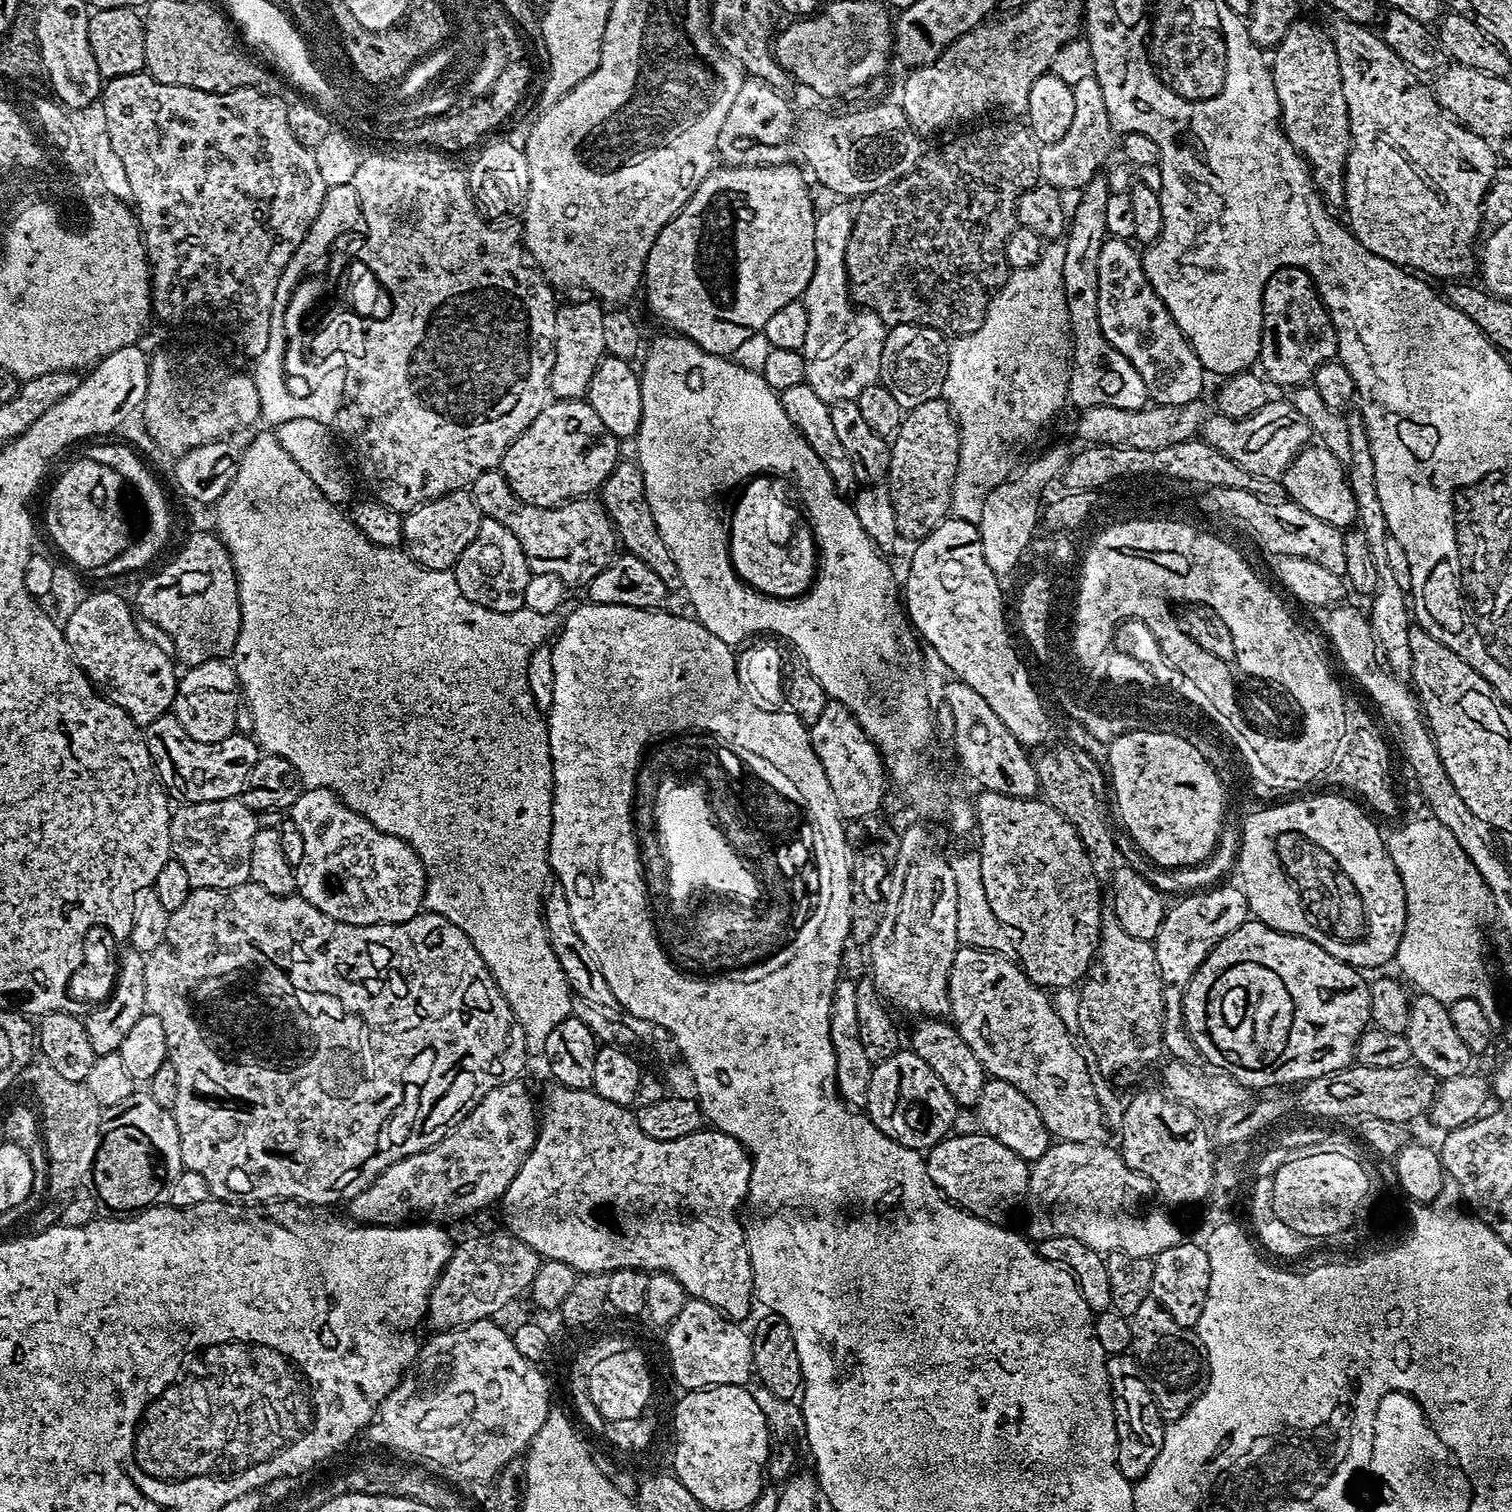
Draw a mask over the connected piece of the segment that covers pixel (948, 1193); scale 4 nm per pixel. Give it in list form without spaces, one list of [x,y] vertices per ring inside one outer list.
[[[983,1131],[965,1136],[949,1134],[927,1149],[926,1159],[930,1182],[941,1196],[958,1208],[991,1224],[1000,1224],[1016,1207],[1025,1203],[1028,1194],[1029,1161],[1018,1158],[1014,1150],[1006,1150],[1002,1142],[984,1135]]]

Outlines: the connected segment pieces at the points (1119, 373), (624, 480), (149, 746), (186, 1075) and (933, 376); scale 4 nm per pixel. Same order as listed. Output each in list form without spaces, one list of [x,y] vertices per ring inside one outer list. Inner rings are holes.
[[[1098,173],[1079,191],[1080,196],[1063,243],[1063,290],[1068,311],[1068,330],[1074,340],[1072,364],[1066,376],[1066,396],[1078,410],[1098,405],[1114,409],[1138,410],[1149,405],[1148,391],[1142,376],[1121,351],[1117,350],[1102,334],[1098,322],[1098,257],[1106,232],[1106,209],[1112,193],[1107,178]]]
[[[617,463],[616,469],[608,475],[604,485],[598,489],[598,499],[616,527],[619,543],[623,547],[625,544],[628,547],[625,549],[631,555],[642,558],[642,562],[646,562],[646,566],[650,566],[650,570],[654,570],[654,574],[662,578],[667,588],[670,590],[683,589],[684,583],[682,574],[678,570],[678,562],[674,562],[674,554],[670,554],[670,546],[666,546],[666,542],[662,542],[662,534],[658,534],[658,526],[654,522],[654,514],[646,498],[644,475],[639,463],[624,463]]]
[[[171,711],[162,713],[154,722],[143,725],[146,750],[150,750],[152,764],[156,768],[156,775],[160,777],[160,783],[164,785],[164,791],[173,801],[185,804],[197,804],[198,802],[218,802],[219,800],[235,800],[243,793],[250,778],[250,770],[254,770],[254,762],[262,755],[262,749],[252,736],[233,734],[222,738],[220,744],[210,742],[198,742],[182,730],[178,718]]]
[[[251,882],[239,884],[233,888],[193,888],[186,898],[186,902],[182,902],[182,906],[178,906],[178,910],[168,913],[166,938],[160,943],[158,950],[147,953],[144,961],[144,973],[146,974],[146,1002],[144,1007],[151,1015],[158,1018],[158,1022],[162,1022],[162,1030],[166,1034],[167,1063],[172,1064],[178,1074],[178,1098],[174,1101],[174,1106],[170,1111],[172,1117],[176,1119],[178,1142],[180,1143],[180,1153],[182,1154],[184,1168],[194,1170],[194,1174],[202,1177],[206,1182],[208,1195],[211,1199],[222,1200],[225,1204],[259,1206],[269,1202],[295,1202],[301,1206],[324,1206],[320,1204],[336,1204],[339,1200],[351,1202],[355,1196],[362,1194],[365,1183],[358,1176],[347,1175],[356,1170],[359,1170],[362,1174],[367,1172],[368,1168],[364,1164],[372,1160],[377,1140],[376,1131],[383,1121],[383,1116],[387,1116],[388,1112],[391,1112],[391,1108],[401,1103],[402,1098],[409,1093],[409,1090],[404,1087],[404,1080],[412,1081],[412,1076],[420,1076],[420,1084],[424,1084],[424,1080],[428,1080],[428,1072],[432,1072],[432,1080],[436,1080],[436,1076],[440,1076],[440,1072],[444,1072],[444,1068],[456,1068],[464,1060],[466,1068],[486,1068],[486,1066],[494,1066],[496,1064],[496,1073],[498,1073],[499,1077],[503,1077],[509,1082],[521,1079],[525,1075],[523,1073],[524,1063],[530,1059],[530,1053],[526,1046],[526,1034],[522,1030],[522,1026],[516,1016],[512,1015],[512,1010],[509,1008],[506,998],[500,993],[500,987],[496,985],[496,980],[492,977],[492,971],[486,966],[486,962],[482,962],[478,950],[474,950],[474,942],[470,938],[466,938],[466,934],[462,930],[458,930],[458,926],[454,926],[454,922],[450,922],[446,918],[442,918],[440,914],[434,914],[427,910],[421,911],[419,916],[410,918],[401,924],[358,926],[357,924],[338,922],[334,918],[322,914],[322,910],[310,906],[310,902],[306,902],[298,894],[275,896],[270,894],[268,890],[262,890],[262,886]],[[286,968],[288,968],[288,976],[290,978],[296,976],[296,986],[290,984],[284,978],[282,970],[286,970]],[[408,1064],[412,1064],[412,1068],[416,1068],[416,1072],[408,1072]]]
[[[917,324],[891,325],[882,346],[879,383],[894,394],[898,406],[905,410],[937,399],[943,393],[944,379],[948,376],[949,347],[944,333],[933,328]]]

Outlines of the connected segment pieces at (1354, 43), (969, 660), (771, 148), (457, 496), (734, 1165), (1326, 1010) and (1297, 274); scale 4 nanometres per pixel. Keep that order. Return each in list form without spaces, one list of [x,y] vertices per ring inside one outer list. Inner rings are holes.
[[[1336,18],[1332,32],[1330,28],[1342,94],[1348,107],[1350,147],[1342,169],[1347,227],[1351,228],[1358,242],[1366,250],[1378,254],[1378,258],[1386,258],[1428,278],[1437,276],[1443,282],[1463,281],[1471,272],[1473,275],[1478,264],[1476,231],[1482,224],[1477,212],[1498,166],[1492,157],[1493,147],[1483,136],[1474,134],[1445,115],[1429,89],[1427,92],[1416,81],[1419,80],[1417,73],[1404,64],[1390,46],[1386,46],[1381,35],[1376,33],[1375,36],[1372,30],[1343,18]]]
[[[955,518],[944,519],[929,536],[915,545],[912,552],[912,565],[908,577],[902,580],[902,600],[906,605],[906,615],[919,639],[936,651],[936,656],[956,675],[961,684],[978,690],[982,698],[990,702],[990,710],[1002,718],[1006,730],[1018,738],[1025,749],[1039,749],[1048,736],[1048,712],[1012,645],[1008,624],[1004,621],[1004,592],[1000,589],[1001,577],[986,564],[982,538],[977,525]]]
[[[745,78],[730,110],[726,113],[726,122],[718,130],[716,150],[719,159],[725,165],[754,166],[755,164],[779,164],[785,159],[780,147],[791,141],[794,136],[794,112],[788,105],[785,93],[770,86],[765,80]]]
[[[471,491],[447,492],[444,496],[434,498],[414,510],[403,513],[404,538],[403,551],[416,564],[430,570],[446,572],[455,569],[458,558],[462,558],[462,550],[474,542],[474,534],[478,534],[481,514],[478,506],[474,506]]]
[[[549,1083],[544,1092],[544,1105],[538,1108],[538,1131],[530,1154],[522,1162],[514,1182],[505,1190],[502,1197],[504,1204],[504,1224],[511,1235],[518,1237],[526,1246],[530,1246],[544,1260],[566,1262],[577,1274],[609,1273],[623,1268],[639,1268],[649,1274],[665,1272],[682,1282],[689,1297],[702,1302],[710,1302],[728,1319],[744,1322],[752,1312],[754,1305],[754,1278],[750,1266],[750,1254],[744,1241],[745,1225],[742,1216],[736,1211],[745,1207],[752,1173],[752,1158],[746,1149],[730,1134],[715,1130],[701,1130],[686,1134],[686,1138],[674,1138],[674,1142],[658,1142],[658,1138],[649,1138],[638,1130],[635,1115],[628,1108],[614,1102],[606,1102],[598,1093],[586,1088],[566,1088],[562,1084]]]
[[[1249,918],[1242,926],[1238,926],[1230,934],[1226,934],[1226,938],[1217,942],[1214,950],[1210,950],[1210,954],[1190,978],[1184,990],[1184,1026],[1197,1053],[1203,1059],[1205,1056],[1216,1067],[1213,1069],[1231,1076],[1242,1087],[1255,1090],[1255,1088],[1272,1088],[1275,1084],[1299,1086],[1306,1080],[1322,1078],[1326,1074],[1342,1070],[1353,1063],[1356,1039],[1364,1033],[1365,1028],[1369,1027],[1372,1017],[1368,993],[1370,984],[1367,979],[1364,981],[1360,976],[1363,975],[1357,969],[1349,964],[1343,964],[1338,958],[1334,958],[1334,954],[1326,954],[1322,946],[1310,942],[1306,937],[1280,932],[1277,928],[1271,928],[1269,924],[1264,924],[1258,919]]]
[[[1281,266],[1272,273],[1260,299],[1260,315],[1258,364],[1264,367],[1263,375],[1272,384],[1281,384],[1287,390],[1307,385],[1318,366],[1337,359],[1336,331],[1316,291],[1316,284],[1304,269]]]

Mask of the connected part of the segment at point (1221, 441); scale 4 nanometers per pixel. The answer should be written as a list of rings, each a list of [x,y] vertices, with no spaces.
[[[1287,399],[1275,400],[1266,403],[1256,413],[1240,419],[1221,414],[1209,415],[1202,425],[1202,438],[1252,477],[1265,476],[1268,480],[1279,481],[1297,452],[1309,443],[1310,431],[1302,414],[1292,403]]]

